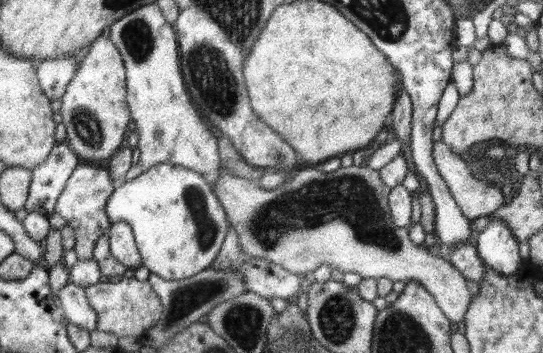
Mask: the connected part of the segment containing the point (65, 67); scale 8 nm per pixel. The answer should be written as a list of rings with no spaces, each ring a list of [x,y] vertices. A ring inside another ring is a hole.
[[[62,55],[53,59],[43,59],[36,66],[41,91],[50,100],[61,99],[68,83],[76,74],[78,63],[74,60],[74,56]]]

